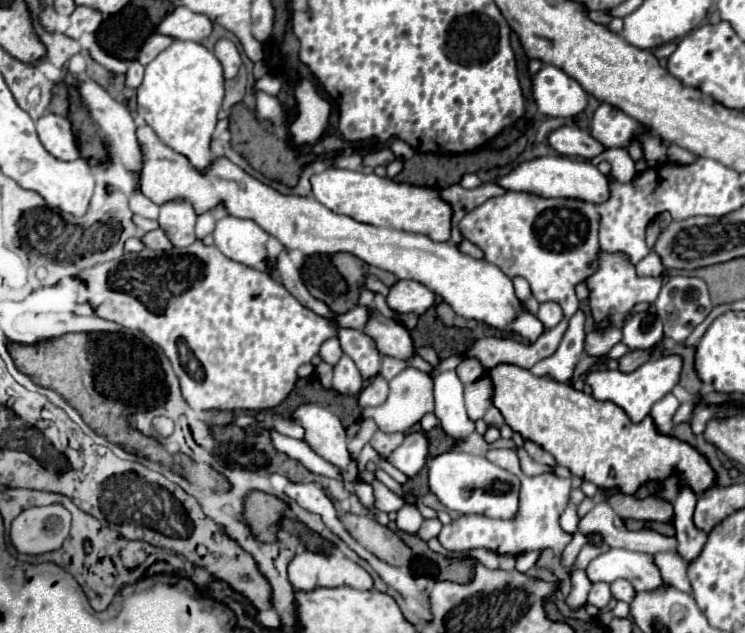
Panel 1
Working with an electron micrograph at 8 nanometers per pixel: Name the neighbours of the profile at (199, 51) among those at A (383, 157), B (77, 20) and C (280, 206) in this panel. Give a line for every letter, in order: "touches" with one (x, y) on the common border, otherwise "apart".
A: apart
B: apart
C: touches (177, 152)

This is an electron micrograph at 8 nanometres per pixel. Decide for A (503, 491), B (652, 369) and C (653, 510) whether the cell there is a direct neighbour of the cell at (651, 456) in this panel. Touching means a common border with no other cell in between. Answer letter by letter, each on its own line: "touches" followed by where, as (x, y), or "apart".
A: apart
B: touches (621, 408)
C: touches (626, 494)

